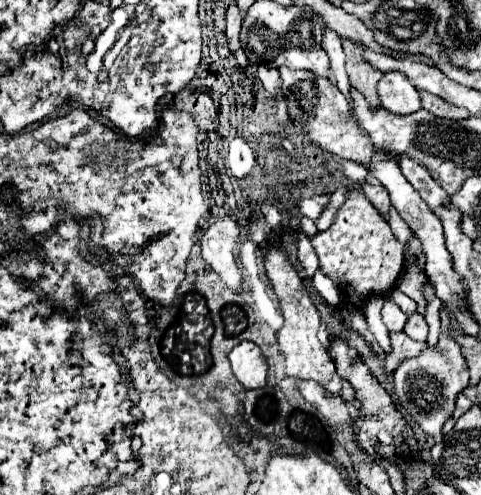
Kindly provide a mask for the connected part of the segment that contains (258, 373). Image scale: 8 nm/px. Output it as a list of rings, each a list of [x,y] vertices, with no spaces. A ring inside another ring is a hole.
[[[240,342],[230,352],[232,372],[244,384],[244,388],[262,388],[266,384],[268,364],[254,342]]]

